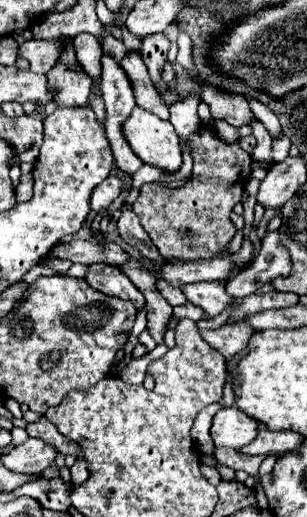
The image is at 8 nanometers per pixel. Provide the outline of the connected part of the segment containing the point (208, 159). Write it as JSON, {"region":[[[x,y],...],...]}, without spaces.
{"region":[[[200,125],[180,145],[182,151],[190,151],[194,159],[192,177],[178,189],[170,189],[162,183],[146,183],[140,189],[140,197],[134,201],[134,211],[164,259],[212,259],[236,233],[230,213],[242,199],[246,183],[252,177],[252,157],[240,147],[238,141],[224,143],[208,125]]]}

